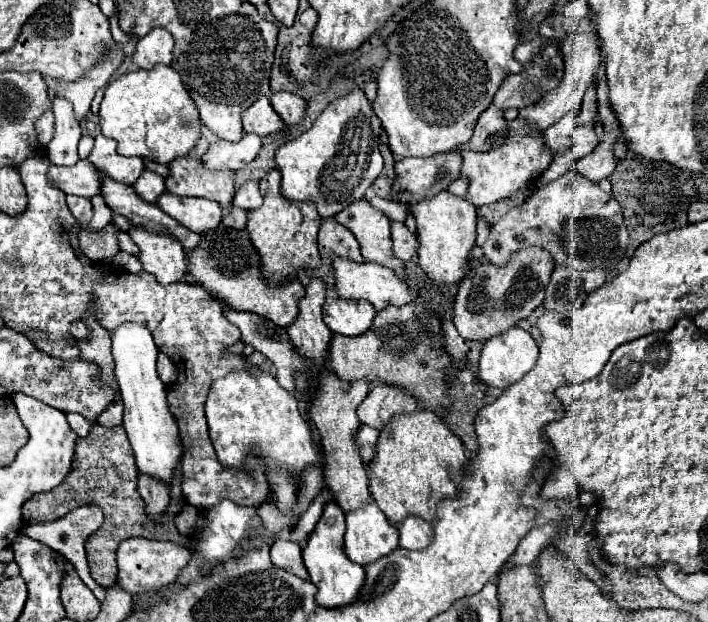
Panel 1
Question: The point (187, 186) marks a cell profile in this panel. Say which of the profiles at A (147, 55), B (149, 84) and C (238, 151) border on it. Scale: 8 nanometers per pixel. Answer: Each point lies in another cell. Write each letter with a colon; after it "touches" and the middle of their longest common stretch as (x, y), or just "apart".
A: apart
B: touches (189, 152)
C: touches (207, 167)

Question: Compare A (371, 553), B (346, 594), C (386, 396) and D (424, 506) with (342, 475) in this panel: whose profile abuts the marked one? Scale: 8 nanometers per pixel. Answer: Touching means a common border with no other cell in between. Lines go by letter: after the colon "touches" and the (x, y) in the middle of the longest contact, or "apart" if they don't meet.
A: touches (358, 507)
B: touches (339, 506)
C: touches (360, 403)
D: touches (368, 482)

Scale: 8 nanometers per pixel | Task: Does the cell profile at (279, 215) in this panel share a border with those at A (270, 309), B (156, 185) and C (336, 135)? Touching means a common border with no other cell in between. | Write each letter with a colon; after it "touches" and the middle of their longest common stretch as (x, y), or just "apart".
A: touches (260, 263)
B: apart
C: touches (295, 200)

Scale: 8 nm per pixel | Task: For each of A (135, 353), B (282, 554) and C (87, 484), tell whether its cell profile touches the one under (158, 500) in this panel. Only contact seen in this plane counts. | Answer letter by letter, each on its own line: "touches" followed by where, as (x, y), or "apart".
A: touches (155, 478)
B: apart
C: touches (144, 502)

